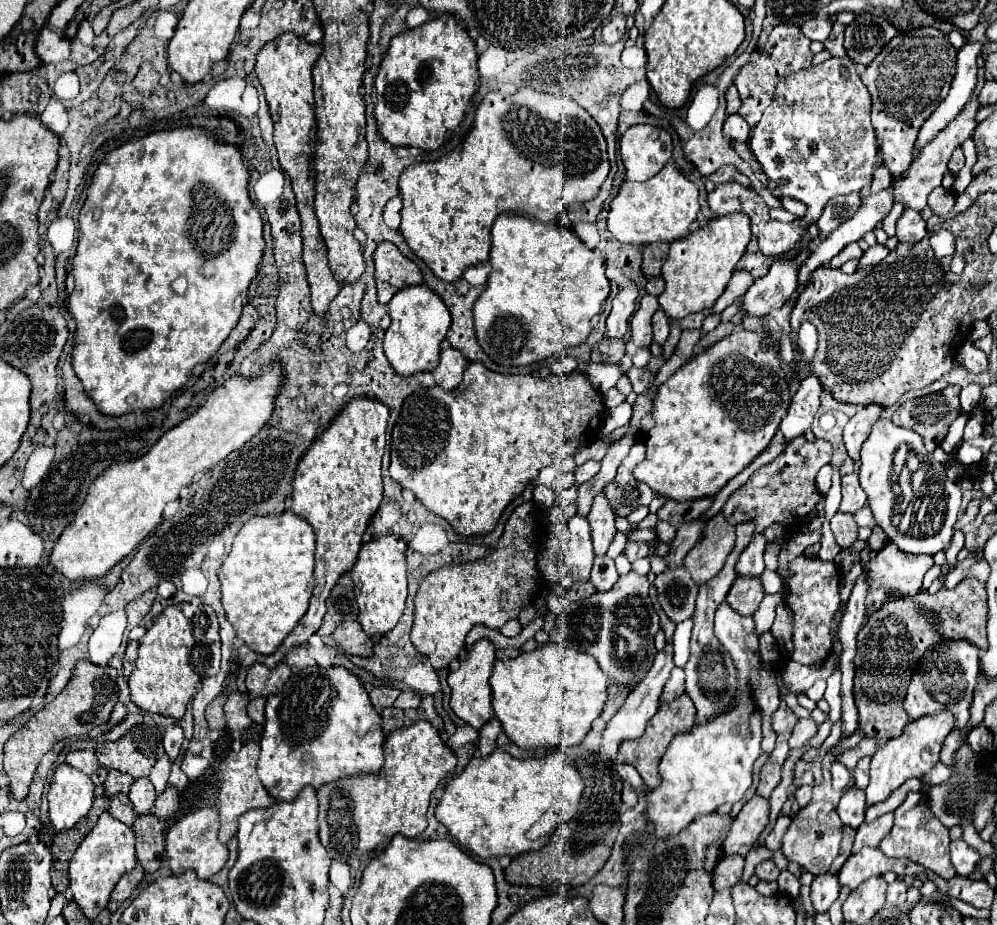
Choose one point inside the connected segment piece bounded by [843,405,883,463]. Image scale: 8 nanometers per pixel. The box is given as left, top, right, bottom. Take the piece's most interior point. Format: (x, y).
(856, 431)

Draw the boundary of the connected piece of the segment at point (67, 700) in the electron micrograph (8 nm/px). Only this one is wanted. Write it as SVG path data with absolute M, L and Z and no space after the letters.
M79 661L69 685L49 705L37 711L29 719L29 723L25 723L5 743L5 773L9 777L9 787L11 787L13 797L17 801L23 801L27 797L29 785L33 781L33 775L41 757L57 741L71 735L87 735L93 727L107 723L117 703L117 697L119 697L117 671L113 667L99 667L89 661Z

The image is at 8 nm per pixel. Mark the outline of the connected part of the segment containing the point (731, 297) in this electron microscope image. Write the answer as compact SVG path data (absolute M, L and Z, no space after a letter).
M747 271L735 273L735 275L731 277L727 289L723 291L723 295L713 303L711 313L717 313L717 315L719 315L725 307L729 307L733 301L737 301L737 299L743 295L743 291L747 291L747 287L751 287L753 281L755 281L755 277L753 277L751 273L747 273Z

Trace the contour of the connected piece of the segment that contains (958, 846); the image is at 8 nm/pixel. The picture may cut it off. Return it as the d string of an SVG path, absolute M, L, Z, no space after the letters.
M963 839L951 841L951 863L957 869L957 875L969 877L979 863L979 853L971 849Z

